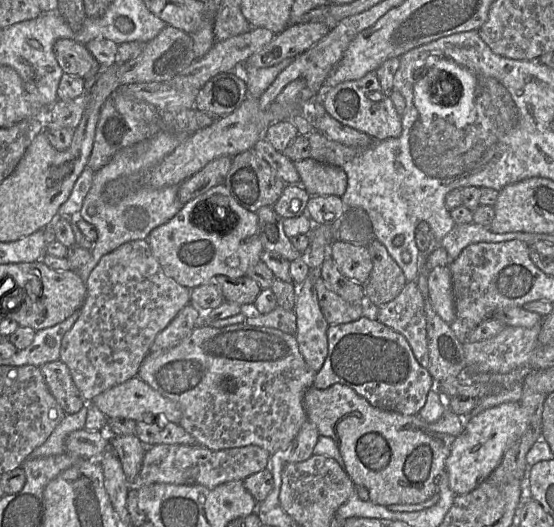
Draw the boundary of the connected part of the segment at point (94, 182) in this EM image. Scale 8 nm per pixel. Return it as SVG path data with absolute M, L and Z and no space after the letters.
M121 149L111 161L96 173L86 166L74 184L72 192L58 211L58 216L69 219L77 216L95 226L98 238L91 250L90 260L77 272L85 282L100 259L126 242L147 239L150 232L171 220L182 208L178 198L179 185L161 188L141 187L125 194L118 202L109 204L103 198L108 184L134 172L134 152Z

